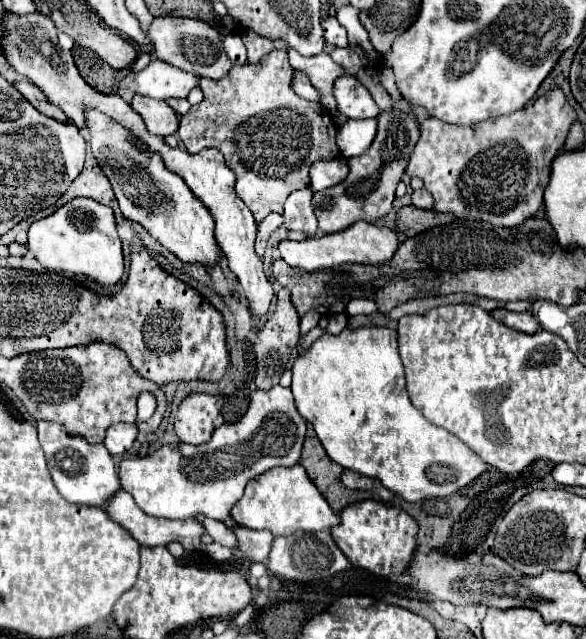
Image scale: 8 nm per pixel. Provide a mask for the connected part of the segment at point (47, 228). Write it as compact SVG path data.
M85 197L73 199L53 215L33 221L29 227L29 251L47 271L91 279L101 291L113 291L125 271L113 209Z

